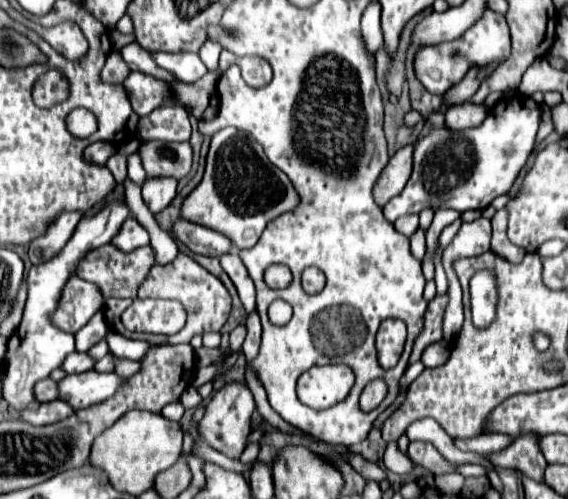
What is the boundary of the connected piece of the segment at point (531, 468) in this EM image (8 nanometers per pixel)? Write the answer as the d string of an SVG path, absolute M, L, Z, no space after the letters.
M523 434L515 438L515 442L497 454L485 455L495 466L503 468L515 468L529 478L543 482L543 470L547 466L541 450L539 450L539 440L541 436L537 434Z

